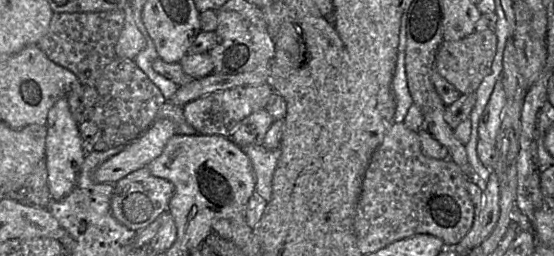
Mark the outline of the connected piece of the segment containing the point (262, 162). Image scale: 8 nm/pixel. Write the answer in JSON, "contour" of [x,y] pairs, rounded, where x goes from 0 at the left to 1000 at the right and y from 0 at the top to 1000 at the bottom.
{"contour":[[[477,566],[435,574],[451,617],[462,711],[462,746],[480,781],[491,770],[493,684],[505,617],[505,578],[486,586]]]}

